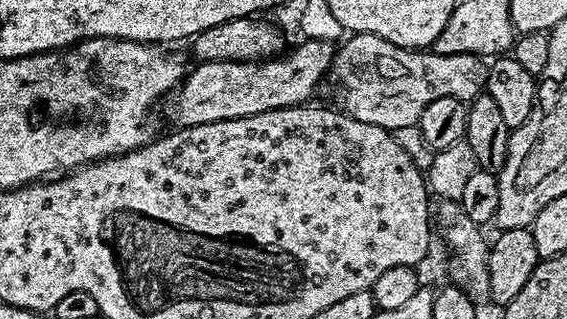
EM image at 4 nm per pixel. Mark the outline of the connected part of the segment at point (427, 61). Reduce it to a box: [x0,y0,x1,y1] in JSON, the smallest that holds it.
[330,32,486,129]

